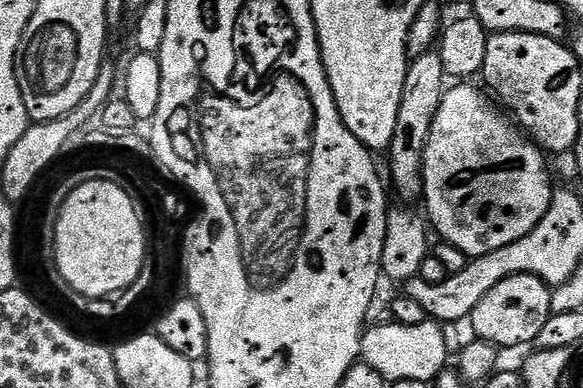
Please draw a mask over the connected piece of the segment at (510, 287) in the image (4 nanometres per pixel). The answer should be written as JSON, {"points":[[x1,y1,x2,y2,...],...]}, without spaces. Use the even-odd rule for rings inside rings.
{"points":[[512,275,496,283,496,287,492,287,492,291,488,291,488,295,484,295,480,303,476,303,468,318,468,325,471,325,469,328,477,340,487,341,495,347,529,346,536,339,536,335,540,335,544,323,548,323,551,292,551,286,544,284,536,275]]}

